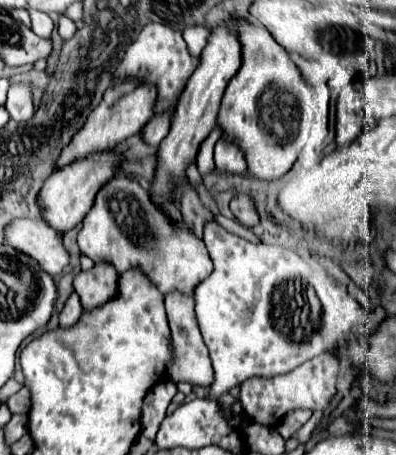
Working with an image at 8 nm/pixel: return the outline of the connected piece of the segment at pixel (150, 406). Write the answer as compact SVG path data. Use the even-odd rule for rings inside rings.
M165 380L147 393L143 401L143 434L147 438L155 438L155 430L161 426L161 420L166 417L166 410L177 391L175 383Z

